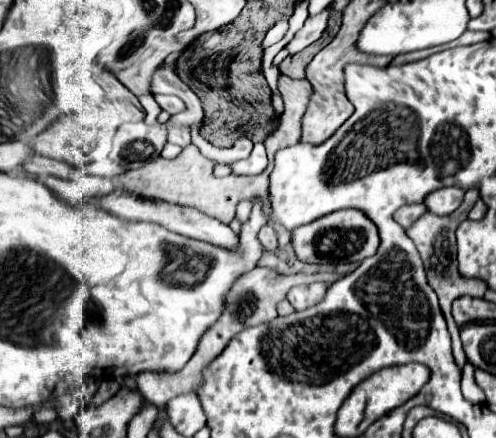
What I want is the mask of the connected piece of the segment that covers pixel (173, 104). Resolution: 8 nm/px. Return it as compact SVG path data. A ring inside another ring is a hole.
M156 94L156 102L160 104L162 110L166 110L168 114L178 114L184 110L184 102L178 100L176 96L166 96L166 94Z

